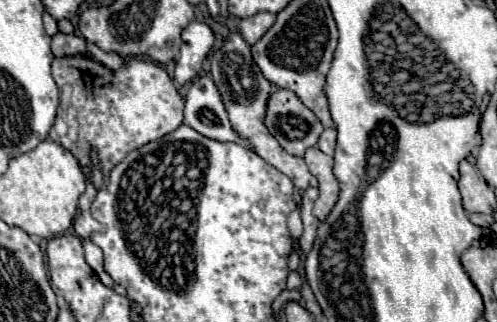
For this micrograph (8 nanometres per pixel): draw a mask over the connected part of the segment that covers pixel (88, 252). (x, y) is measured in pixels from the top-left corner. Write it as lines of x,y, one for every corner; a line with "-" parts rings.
85,241
83,247
85,247
85,259
87,259
89,267
95,273
101,273
103,271
103,251
99,247
95,247
95,243
91,243
91,241

